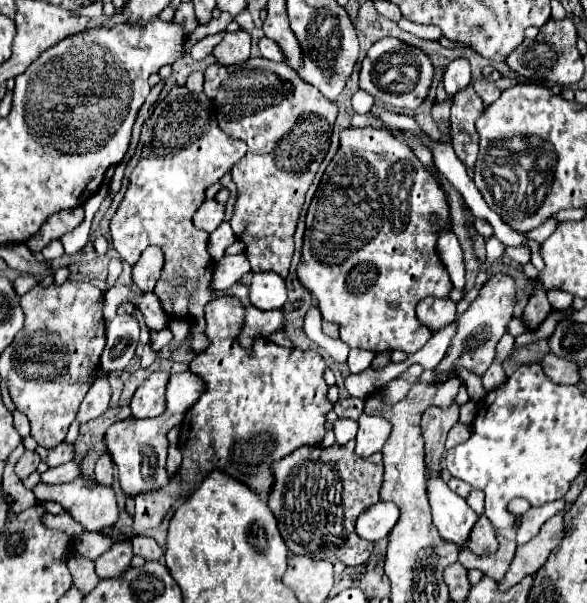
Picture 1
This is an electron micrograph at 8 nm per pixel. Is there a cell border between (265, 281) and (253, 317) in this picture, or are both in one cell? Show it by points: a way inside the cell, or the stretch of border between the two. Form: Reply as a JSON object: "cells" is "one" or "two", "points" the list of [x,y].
{"cells":"two","points":[[249,285],[250,302],[256,308],[259,308],[261,311],[272,311],[282,309]]}

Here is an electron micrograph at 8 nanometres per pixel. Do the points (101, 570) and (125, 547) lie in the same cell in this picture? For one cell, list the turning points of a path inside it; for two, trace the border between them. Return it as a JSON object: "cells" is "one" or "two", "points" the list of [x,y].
{"cells":"one","points":[[106,562]]}

